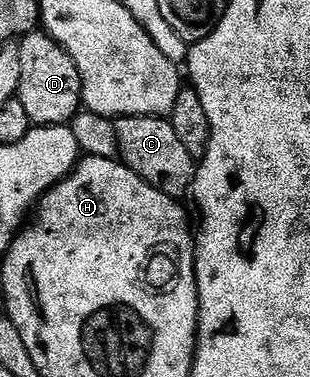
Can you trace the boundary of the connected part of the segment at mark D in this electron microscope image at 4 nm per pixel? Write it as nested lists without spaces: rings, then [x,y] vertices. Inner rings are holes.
[[[37,29],[19,40],[20,56],[22,57],[22,85],[20,86],[19,99],[26,113],[30,113],[30,121],[42,127],[58,127],[71,124],[72,119],[81,110],[84,94],[78,65],[70,57],[70,53],[58,41],[48,36],[47,31]]]

